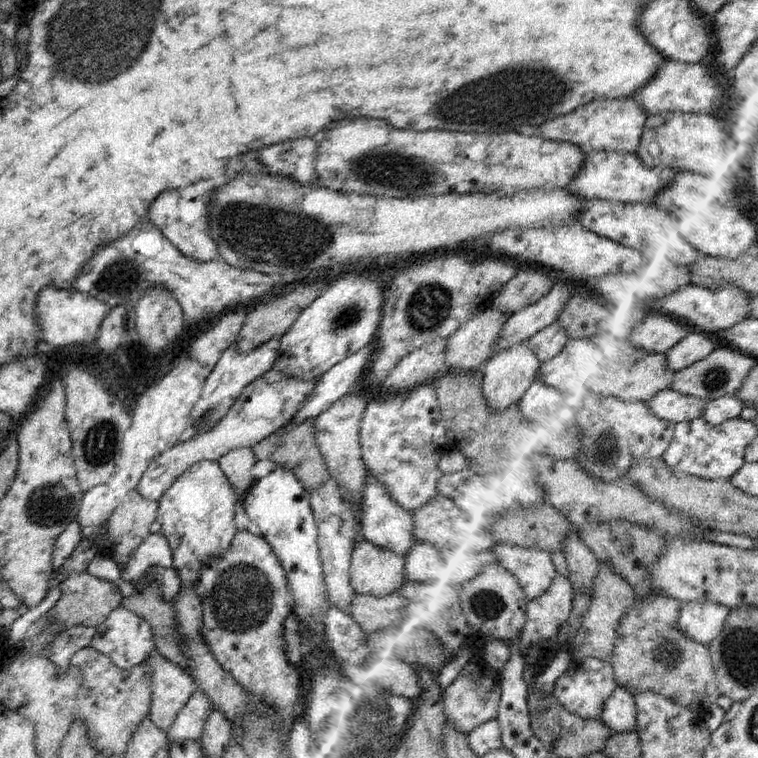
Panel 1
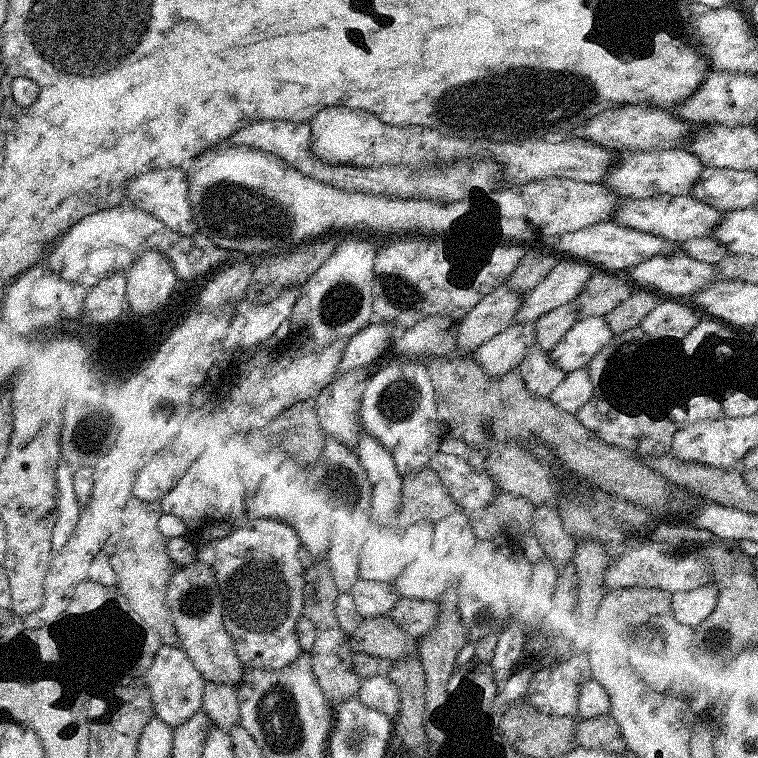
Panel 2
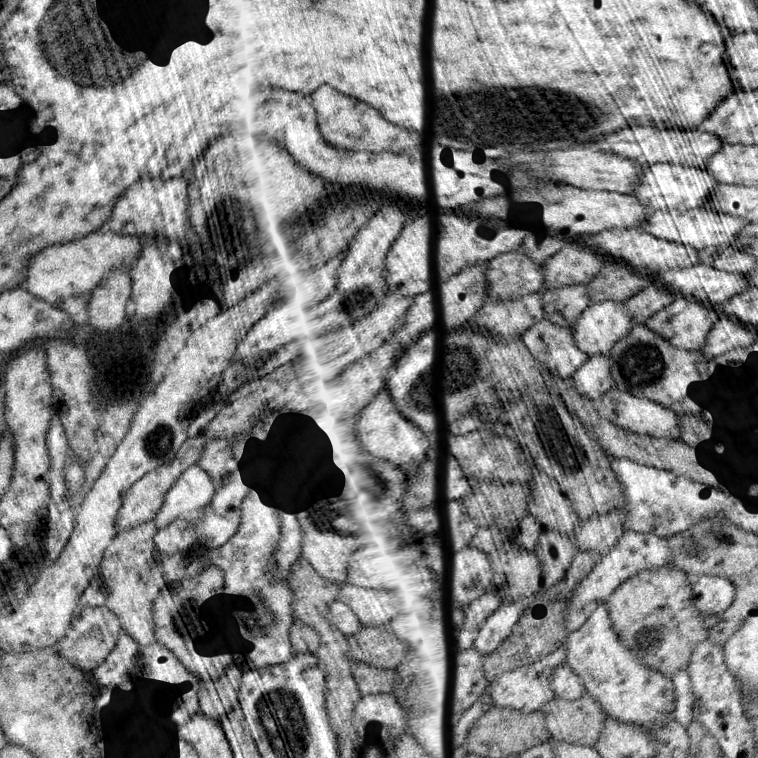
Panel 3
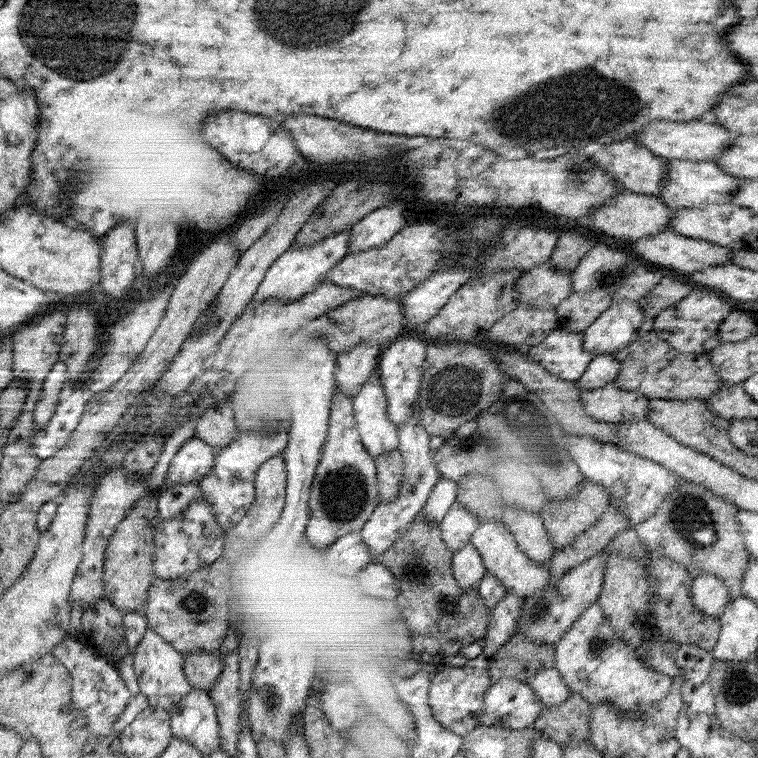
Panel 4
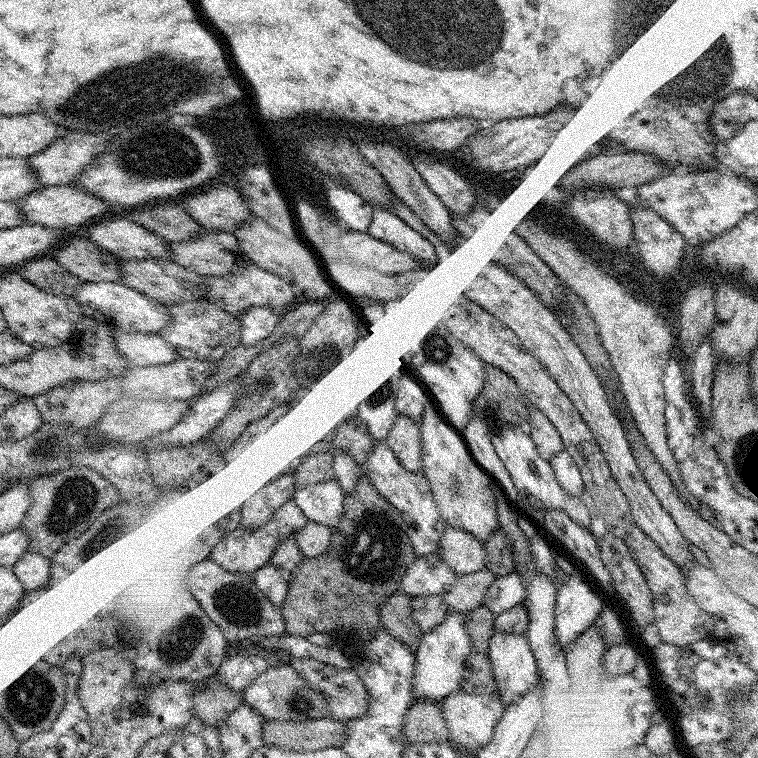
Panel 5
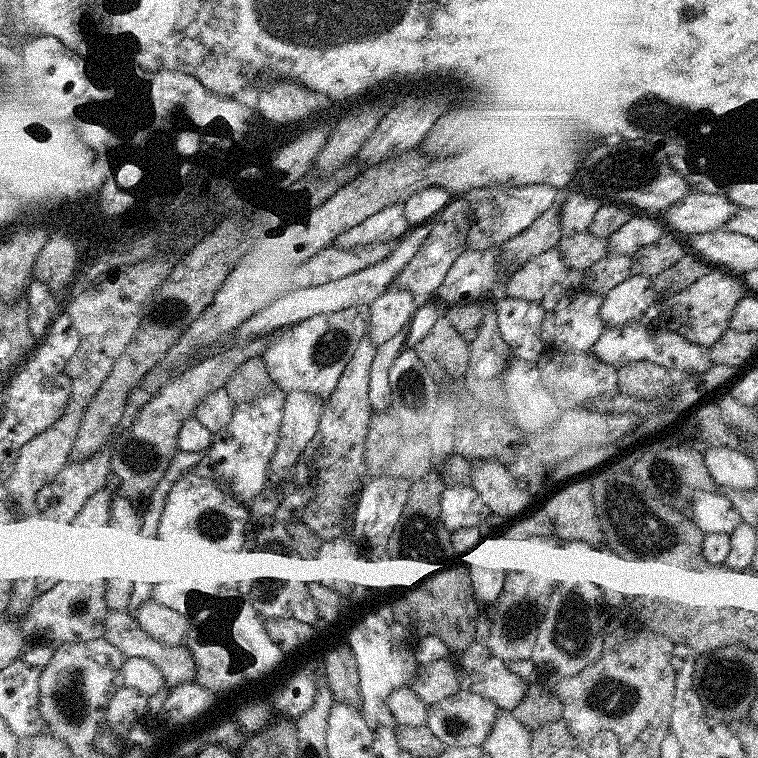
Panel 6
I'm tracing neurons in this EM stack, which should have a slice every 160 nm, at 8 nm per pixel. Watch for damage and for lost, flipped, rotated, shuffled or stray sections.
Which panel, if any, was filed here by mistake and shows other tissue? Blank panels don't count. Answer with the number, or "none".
none

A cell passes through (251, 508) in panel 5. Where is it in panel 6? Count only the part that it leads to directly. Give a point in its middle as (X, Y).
(504, 496)

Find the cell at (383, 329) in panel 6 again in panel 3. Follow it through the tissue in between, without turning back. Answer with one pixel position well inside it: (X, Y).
(359, 384)

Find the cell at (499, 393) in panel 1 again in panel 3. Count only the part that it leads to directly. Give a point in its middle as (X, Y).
(503, 317)

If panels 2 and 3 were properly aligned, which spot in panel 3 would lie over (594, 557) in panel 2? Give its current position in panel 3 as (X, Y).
(609, 557)

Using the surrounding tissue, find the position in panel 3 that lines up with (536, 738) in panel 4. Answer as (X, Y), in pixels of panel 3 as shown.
(528, 724)

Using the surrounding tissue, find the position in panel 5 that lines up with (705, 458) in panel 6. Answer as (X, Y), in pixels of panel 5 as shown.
(40, 480)

